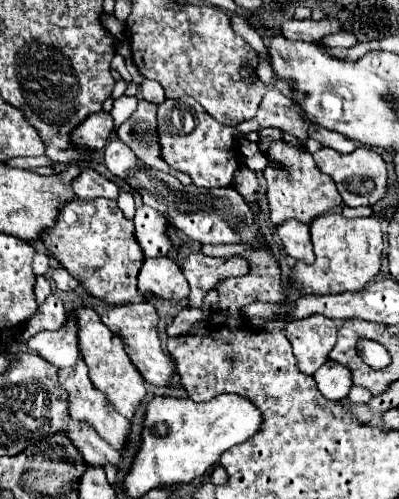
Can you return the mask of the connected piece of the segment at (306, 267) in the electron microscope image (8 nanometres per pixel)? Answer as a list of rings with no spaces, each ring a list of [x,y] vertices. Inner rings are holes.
[[[339,212],[319,216],[311,224],[311,242],[315,250],[315,262],[295,262],[291,270],[291,288],[303,294],[341,294],[359,292],[381,270],[383,260],[383,232],[377,218],[347,220]]]

